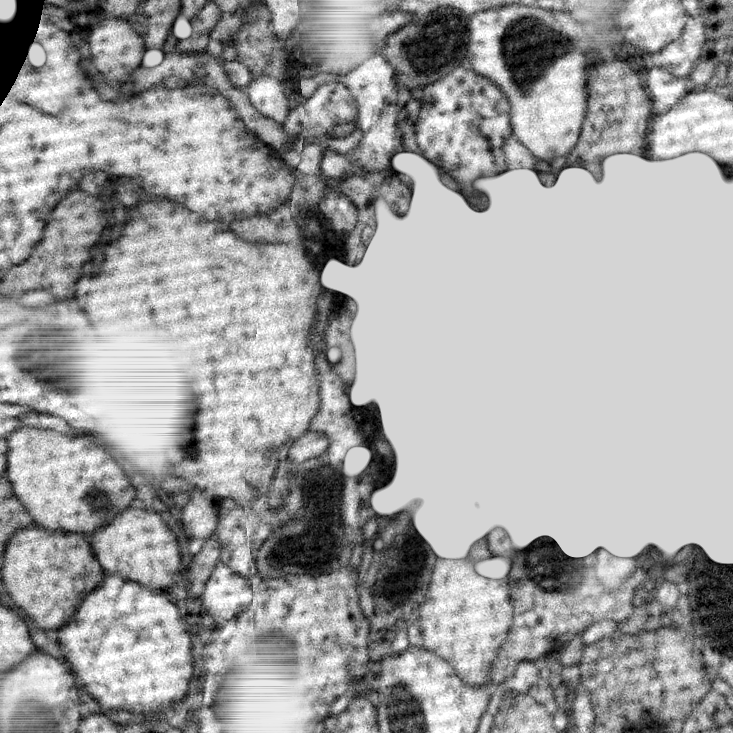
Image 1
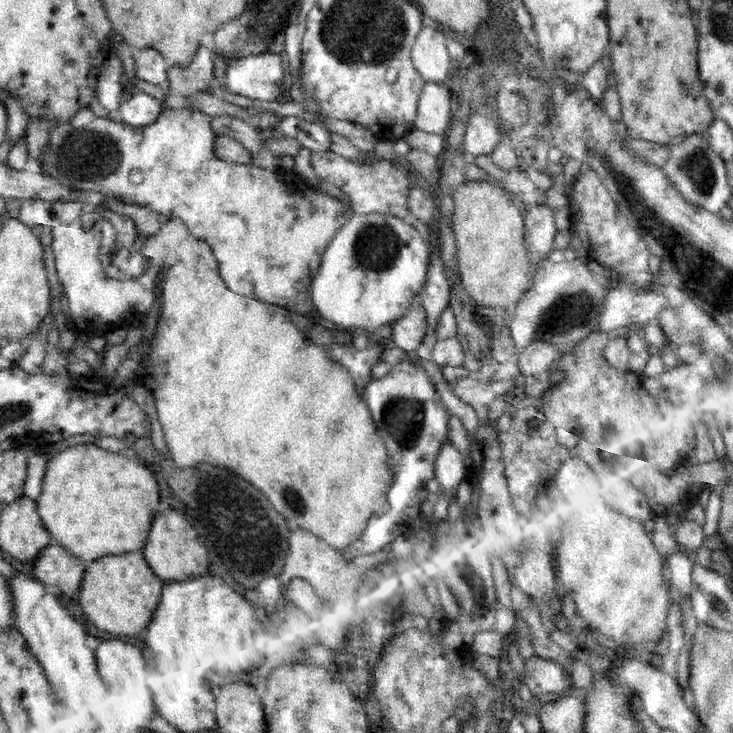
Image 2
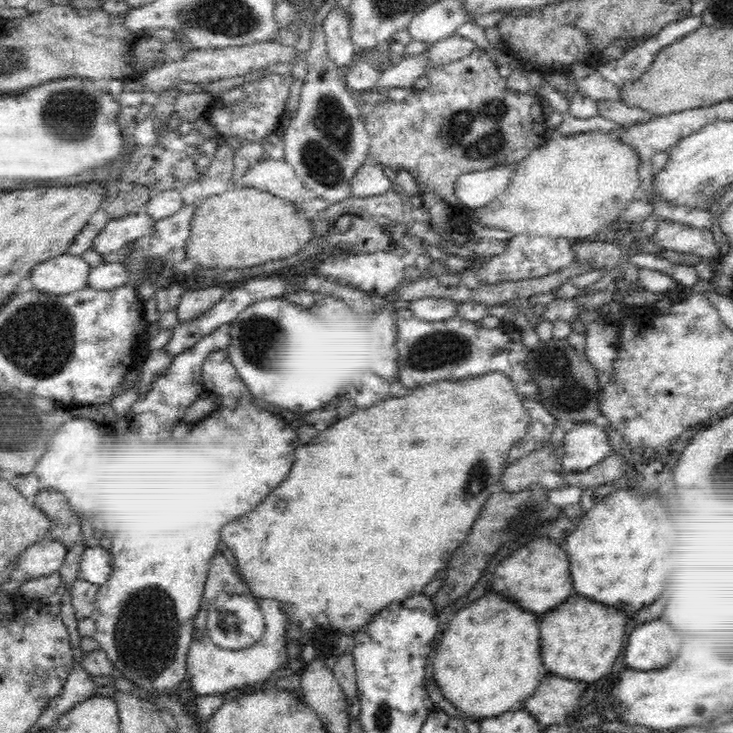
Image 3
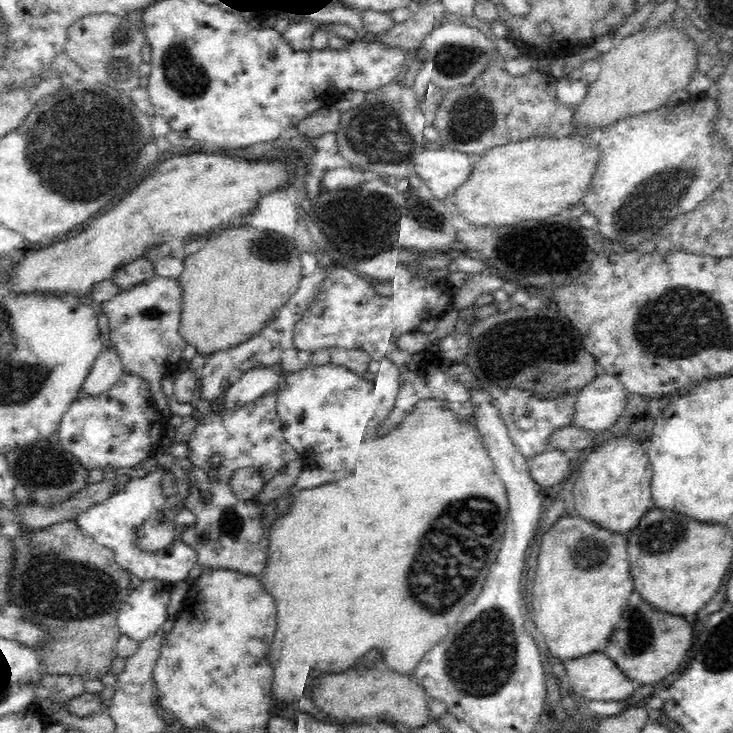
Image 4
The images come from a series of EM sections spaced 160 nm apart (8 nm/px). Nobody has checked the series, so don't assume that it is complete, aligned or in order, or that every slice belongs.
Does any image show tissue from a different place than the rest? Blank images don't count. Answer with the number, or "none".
none

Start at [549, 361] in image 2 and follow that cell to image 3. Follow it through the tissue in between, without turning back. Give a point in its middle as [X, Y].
[369, 181]

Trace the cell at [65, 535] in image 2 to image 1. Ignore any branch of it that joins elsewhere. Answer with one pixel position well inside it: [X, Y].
[68, 484]

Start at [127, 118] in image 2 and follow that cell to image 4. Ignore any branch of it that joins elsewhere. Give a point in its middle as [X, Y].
[146, 609]

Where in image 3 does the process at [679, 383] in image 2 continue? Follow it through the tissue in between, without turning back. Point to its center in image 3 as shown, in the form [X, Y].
[440, 21]

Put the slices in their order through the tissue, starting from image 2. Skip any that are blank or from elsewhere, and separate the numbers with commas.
2, 3, 1, 4

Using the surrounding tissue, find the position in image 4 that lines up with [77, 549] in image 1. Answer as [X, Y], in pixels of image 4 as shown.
[634, 559]

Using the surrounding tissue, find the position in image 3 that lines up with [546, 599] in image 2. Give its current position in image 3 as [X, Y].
[613, 242]

